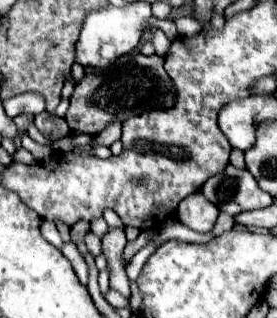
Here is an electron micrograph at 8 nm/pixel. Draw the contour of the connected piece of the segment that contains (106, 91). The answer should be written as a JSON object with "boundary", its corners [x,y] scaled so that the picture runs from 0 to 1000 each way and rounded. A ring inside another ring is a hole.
{"boundary":[[[495,167],[495,173],[473,173],[451,198],[394,211],[394,223],[321,223],[271,267],[271,286],[264,286],[264,305],[256,305],[235,381],[249,387],[249,399],[256,399],[264,418],[329,418],[329,425],[350,425],[350,418],[365,418],[415,374],[451,381],[466,368],[487,368],[502,355],[545,349],[545,343],[596,343],[596,336],[617,336],[625,318],[632,318],[632,286],[625,286],[610,236],[588,217],[588,179],[574,179],[574,173],[523,179],[523,173]]]}

